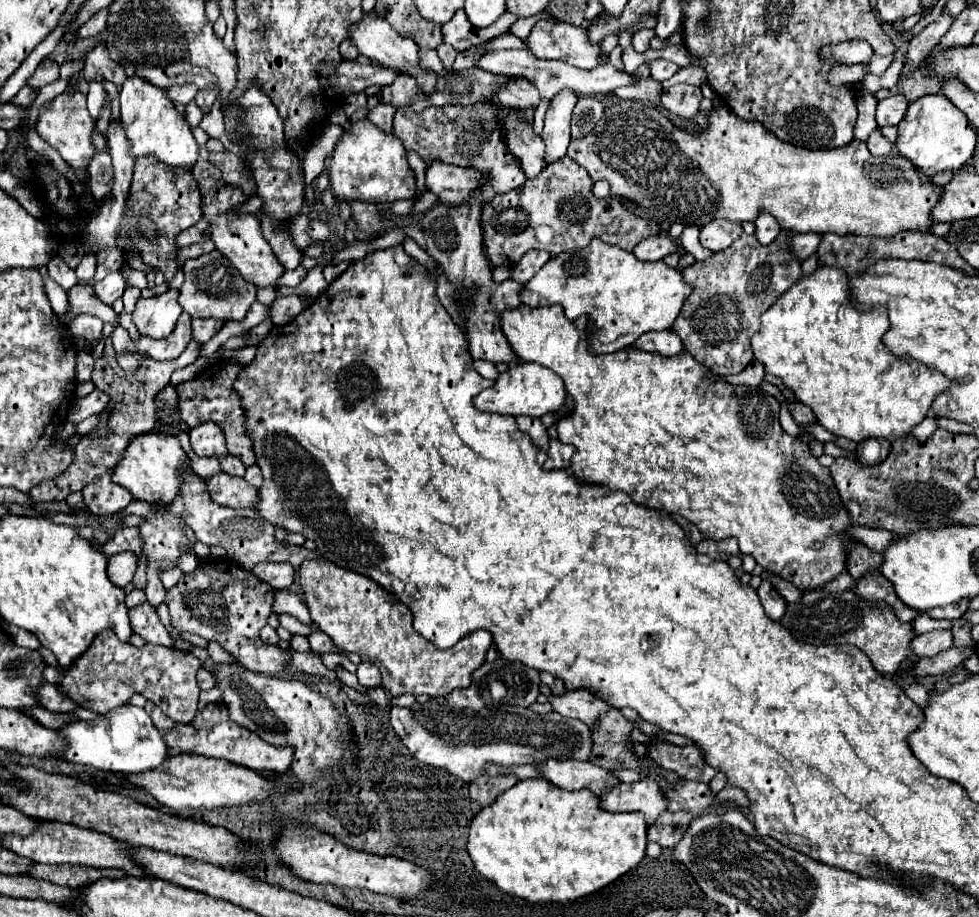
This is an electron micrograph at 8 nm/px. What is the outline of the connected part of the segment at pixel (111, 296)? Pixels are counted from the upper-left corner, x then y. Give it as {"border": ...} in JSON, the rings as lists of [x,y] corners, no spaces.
{"border":[[[111,271],[103,281],[99,281],[93,289],[99,295],[99,299],[107,305],[113,305],[115,299],[119,299],[125,291],[125,277],[121,275],[121,271]]]}

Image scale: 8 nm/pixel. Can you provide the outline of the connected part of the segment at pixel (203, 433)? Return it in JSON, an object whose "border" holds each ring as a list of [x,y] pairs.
{"border":[[[201,423],[199,427],[189,431],[191,449],[199,457],[217,457],[223,459],[227,455],[223,431],[219,431],[219,425],[215,423]]]}

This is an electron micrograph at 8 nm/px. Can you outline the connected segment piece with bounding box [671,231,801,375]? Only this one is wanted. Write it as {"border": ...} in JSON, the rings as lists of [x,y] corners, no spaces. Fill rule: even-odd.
{"border":[[[781,231],[777,243],[773,241],[771,245],[763,247],[753,235],[743,233],[729,249],[713,253],[705,261],[695,261],[693,265],[681,271],[683,281],[693,285],[693,293],[685,299],[683,309],[671,331],[681,337],[683,351],[693,355],[703,367],[711,369],[717,375],[733,375],[741,373],[753,361],[749,339],[755,331],[759,331],[759,317],[775,303],[775,299],[779,299],[779,295],[783,295],[793,283],[801,279],[801,263],[789,251],[789,237],[791,233]]]}

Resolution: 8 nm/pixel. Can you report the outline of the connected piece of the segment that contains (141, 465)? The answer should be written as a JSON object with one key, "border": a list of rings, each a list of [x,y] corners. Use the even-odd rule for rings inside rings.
{"border":[[[157,429],[135,437],[119,465],[113,467],[113,481],[133,493],[133,499],[147,503],[171,503],[183,483],[185,469],[191,469],[191,459],[177,437],[163,435]]]}

